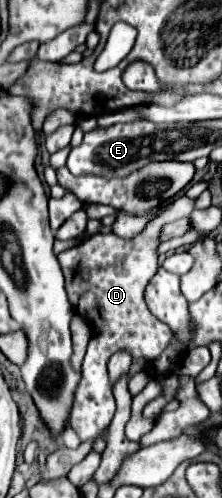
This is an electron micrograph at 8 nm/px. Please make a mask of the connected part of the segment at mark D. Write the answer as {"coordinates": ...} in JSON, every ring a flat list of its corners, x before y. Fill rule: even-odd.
{"coordinates":[[180,196,172,206,158,214,138,236,126,240,116,234,94,234,70,250,58,254,62,272,66,276,66,294,76,314,80,314,92,328,86,358,82,364,82,380,74,392,74,410,70,412,70,424,82,442,96,440,110,424,116,404,108,382,106,364,112,354,128,352,132,358,154,360,172,340,168,324,150,314,144,302,144,288,158,272,158,246,162,226,178,218,190,216,194,202]]}

